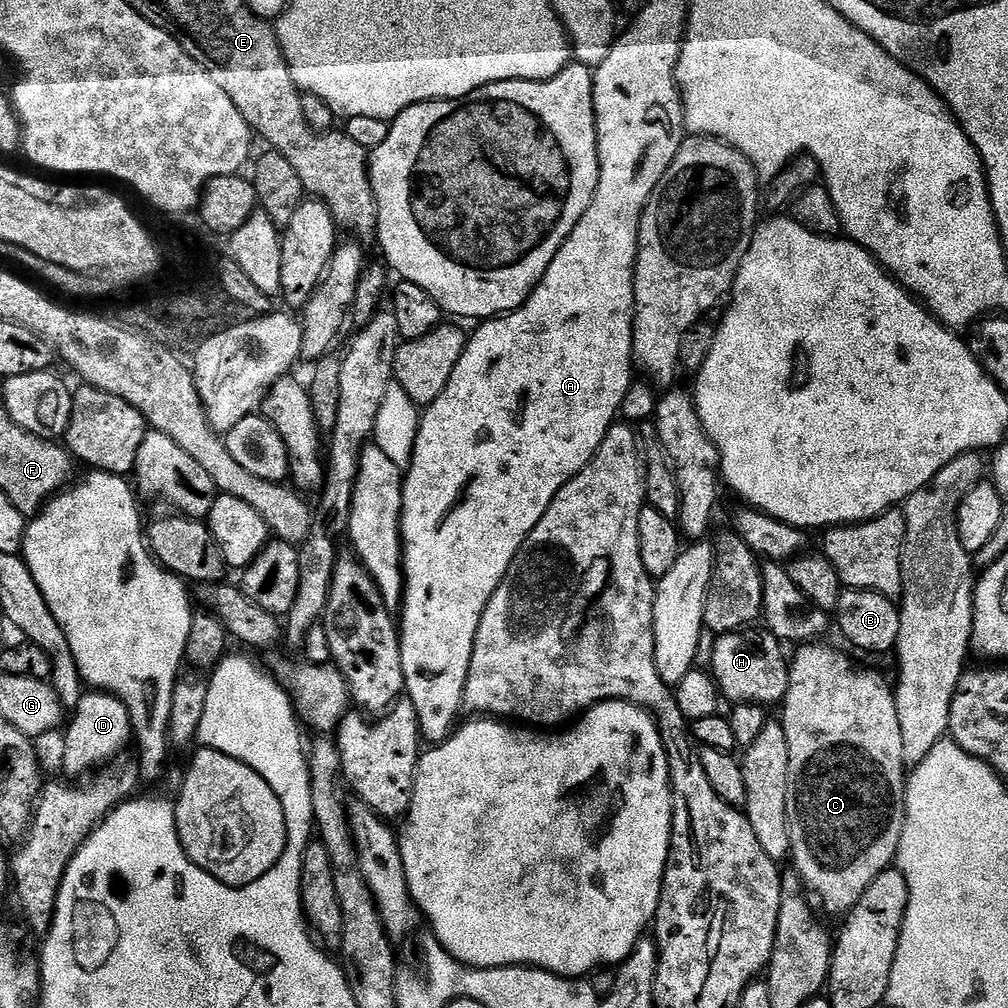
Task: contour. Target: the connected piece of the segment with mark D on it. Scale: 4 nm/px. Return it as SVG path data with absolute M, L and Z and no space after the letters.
M95 690L85 693L76 704L76 713L73 714L72 721L68 724L68 733L64 736L64 772L68 778L84 778L111 765L117 759L115 756L134 740L132 719L117 696Z

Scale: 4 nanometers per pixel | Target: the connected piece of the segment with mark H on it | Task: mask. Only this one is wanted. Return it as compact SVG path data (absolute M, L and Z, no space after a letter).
M761 630L757 636L739 632L725 632L715 637L716 645L712 648L712 665L710 671L716 679L723 699L729 705L768 704L779 705L788 689L789 657L784 657L785 645L775 640L771 632Z

